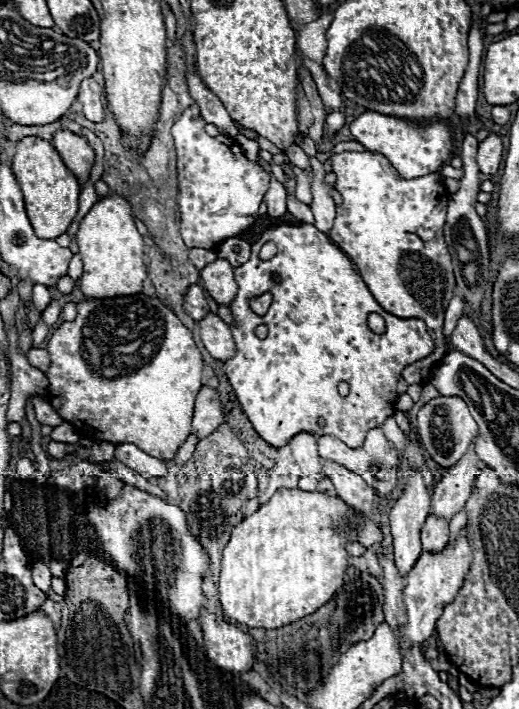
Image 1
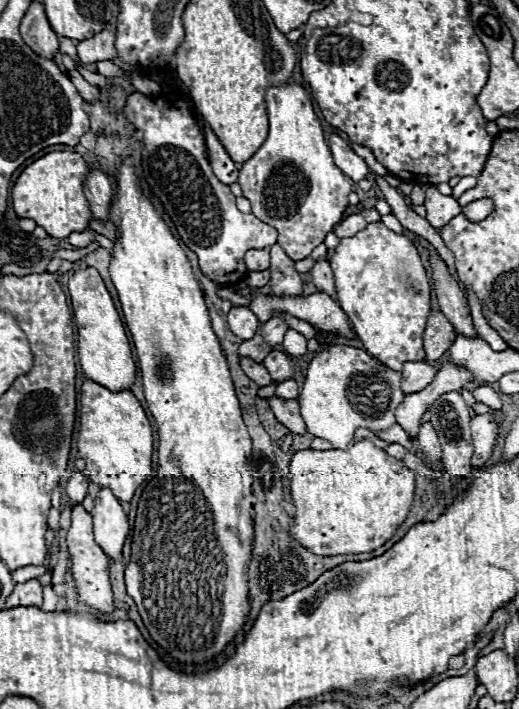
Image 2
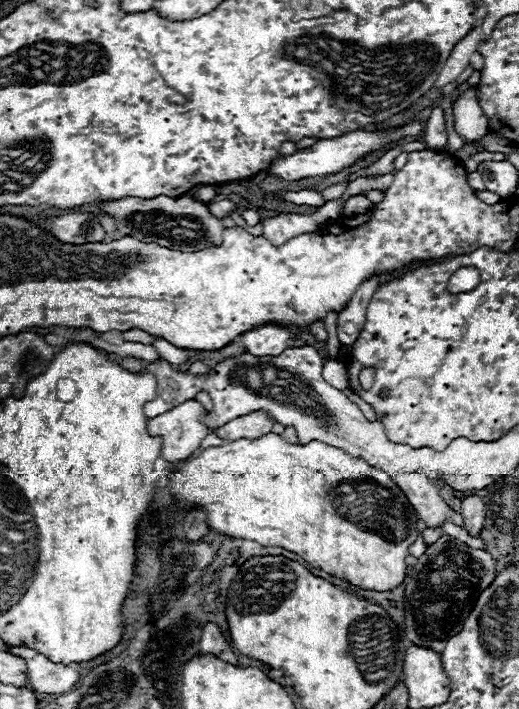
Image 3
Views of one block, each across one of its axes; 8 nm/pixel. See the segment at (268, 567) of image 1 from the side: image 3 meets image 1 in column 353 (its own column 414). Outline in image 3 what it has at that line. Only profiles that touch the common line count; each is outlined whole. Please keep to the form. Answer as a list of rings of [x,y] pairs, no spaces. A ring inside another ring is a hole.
[[[272,432],[258,440],[236,440],[204,450],[170,478],[170,492],[178,498],[178,506],[202,506],[212,530],[254,540],[262,546],[280,546],[302,556],[314,568],[326,570],[362,590],[378,592],[394,590],[404,582],[408,572],[406,558],[410,556],[408,548],[416,540],[416,522],[420,520],[390,474],[320,440],[300,446],[288,444]]]

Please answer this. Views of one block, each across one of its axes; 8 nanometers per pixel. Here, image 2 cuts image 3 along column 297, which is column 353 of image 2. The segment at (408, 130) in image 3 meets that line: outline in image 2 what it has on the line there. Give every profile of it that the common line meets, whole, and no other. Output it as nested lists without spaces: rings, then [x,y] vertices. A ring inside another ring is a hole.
[[[330,134],[328,146],[330,146],[330,150],[332,150],[334,164],[336,164],[346,176],[350,176],[354,182],[360,182],[360,180],[364,180],[364,178],[370,174],[366,162],[364,162],[338,134]]]

